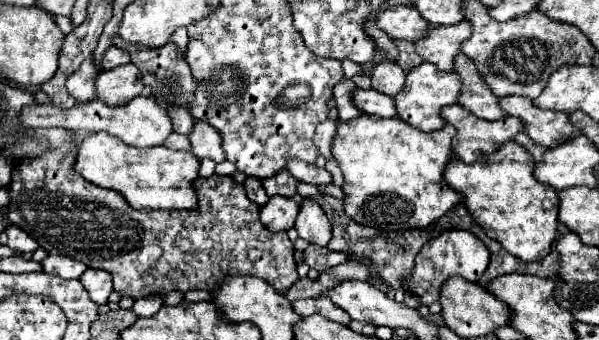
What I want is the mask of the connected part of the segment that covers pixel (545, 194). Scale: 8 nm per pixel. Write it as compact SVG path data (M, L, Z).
M506 142L496 154L488 154L474 164L452 158L444 170L444 180L462 194L464 206L474 222L490 238L500 242L506 252L524 262L548 256L558 228L558 194L552 186L534 178L534 160L526 148L516 142Z

